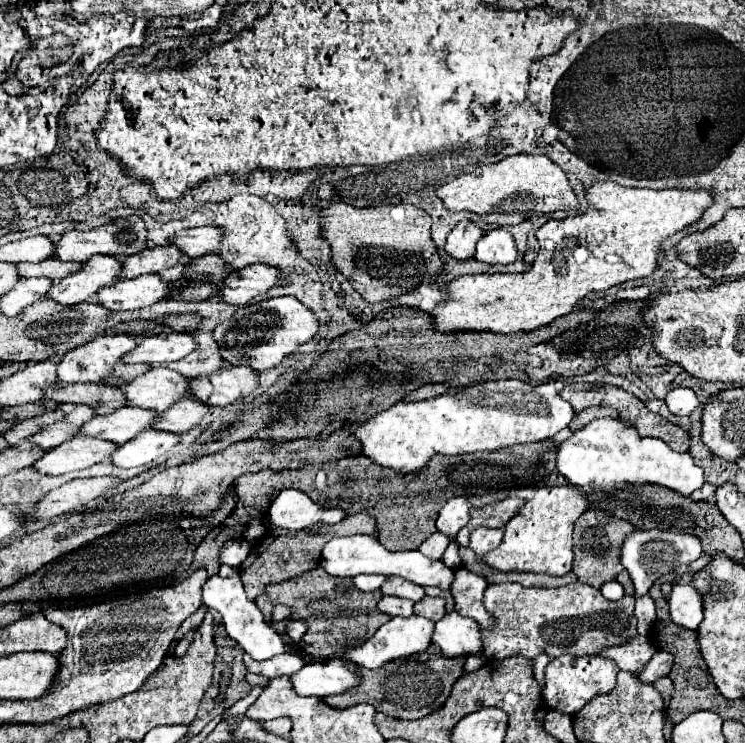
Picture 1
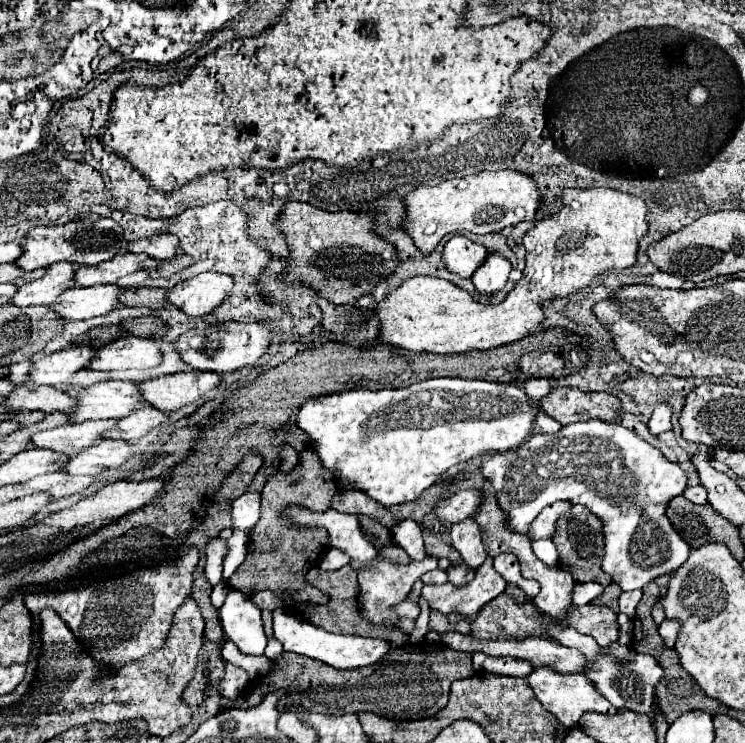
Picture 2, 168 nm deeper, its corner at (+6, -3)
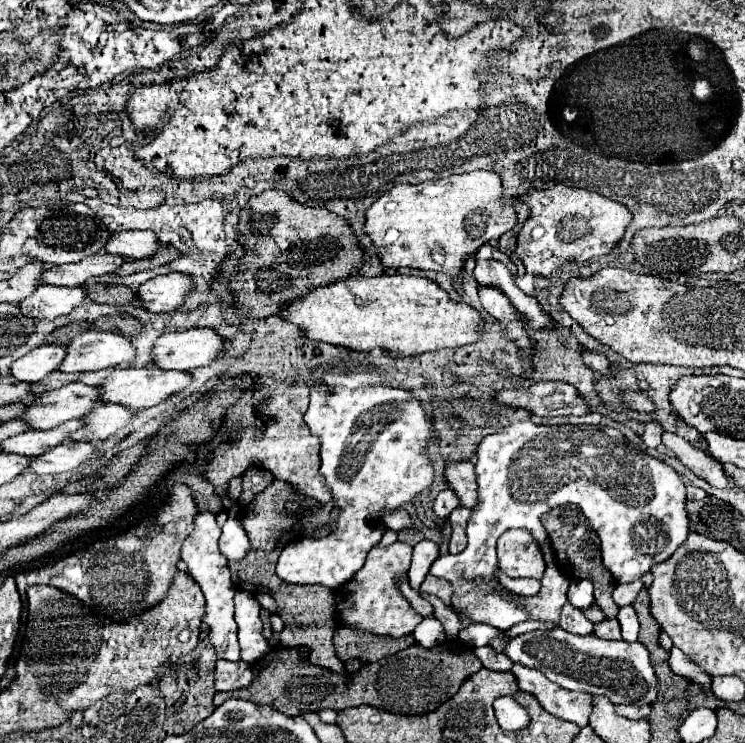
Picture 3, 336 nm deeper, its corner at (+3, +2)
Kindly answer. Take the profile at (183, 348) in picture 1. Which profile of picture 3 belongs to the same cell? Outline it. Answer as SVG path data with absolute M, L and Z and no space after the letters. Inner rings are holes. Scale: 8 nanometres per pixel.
M90 330L84 332L68 344L68 356L64 358L62 372L90 372L104 370L112 366L120 366L122 362L130 362L136 356L136 348L132 342L116 332Z

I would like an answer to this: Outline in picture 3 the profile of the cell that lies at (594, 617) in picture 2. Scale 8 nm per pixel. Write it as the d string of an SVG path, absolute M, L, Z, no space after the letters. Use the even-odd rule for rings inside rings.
M616 618L612 620L602 620L598 624L594 624L594 634L600 638L608 638L608 640L622 640L620 636L620 624Z

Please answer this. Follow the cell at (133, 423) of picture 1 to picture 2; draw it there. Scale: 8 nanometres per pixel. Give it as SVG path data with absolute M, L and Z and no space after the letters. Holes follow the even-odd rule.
M113 419L105 421L85 421L75 425L63 425L49 431L35 433L31 437L31 445L37 449L53 449L65 455L75 455L85 451L89 445L95 445L103 439L103 433L115 425Z

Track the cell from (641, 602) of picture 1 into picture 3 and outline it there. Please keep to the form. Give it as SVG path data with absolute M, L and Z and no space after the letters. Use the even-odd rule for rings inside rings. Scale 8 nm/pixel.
M634 580L632 584L618 584L614 590L614 602L618 606L630 606L636 600L642 586L644 586L642 580Z

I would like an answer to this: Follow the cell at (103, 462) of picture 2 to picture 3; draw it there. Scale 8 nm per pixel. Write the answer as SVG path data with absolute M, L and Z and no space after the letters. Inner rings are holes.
M68 440L42 456L36 456L30 464L30 470L36 474L60 474L76 470L82 462L90 460L92 454L100 454L92 442Z

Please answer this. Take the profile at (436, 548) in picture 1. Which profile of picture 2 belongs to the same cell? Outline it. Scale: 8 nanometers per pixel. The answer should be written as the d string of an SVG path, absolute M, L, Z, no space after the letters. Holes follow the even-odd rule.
M429 555L423 561L415 561L415 563L409 563L409 565L392 563L385 561L383 557L377 557L371 567L359 567L359 571L357 571L357 579L359 579L359 601L357 601L357 605L363 611L363 617L373 625L395 627L395 629L401 629L403 633L409 635L413 631L415 619L399 617L393 611L393 607L407 599L413 583L429 569L437 569L437 559L429 557Z

